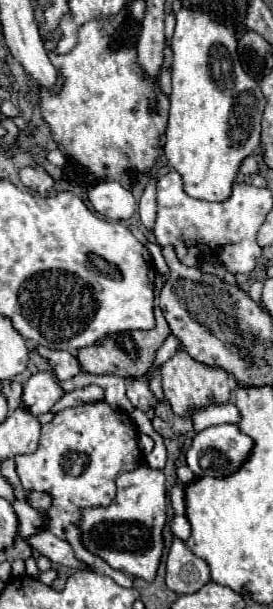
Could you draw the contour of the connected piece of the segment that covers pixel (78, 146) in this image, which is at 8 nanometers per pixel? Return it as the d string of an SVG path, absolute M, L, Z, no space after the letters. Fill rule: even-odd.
M91 21L83 25L83 29L79 29L77 47L67 55L51 53L55 43L53 41L45 43L53 65L65 77L65 85L59 95L51 95L47 89L39 91L41 113L43 113L43 119L49 123L53 137L59 143L59 149L65 155L69 155L73 161L83 165L95 179L119 181L129 189L131 187L129 173L131 171L147 173L159 159L159 153L161 153L159 135L165 131L165 125L167 125L169 99L161 93L161 89L153 87L151 81L141 73L137 65L137 51L133 47L121 47L119 51L113 51L109 47L109 37L103 33L101 27L103 27L101 21ZM153 99L157 101L157 113L151 111Z

